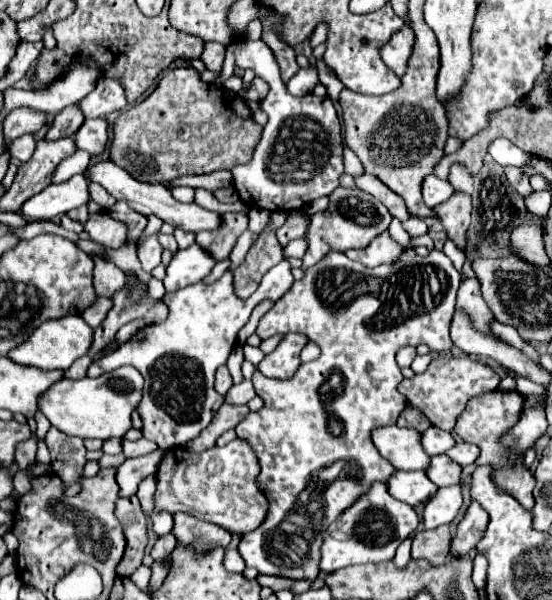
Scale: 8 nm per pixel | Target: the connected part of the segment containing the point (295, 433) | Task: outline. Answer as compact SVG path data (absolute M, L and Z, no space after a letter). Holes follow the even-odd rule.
M407 247L407 249L403 249L403 253L401 253L401 257L399 257L399 259L397 259L397 261L393 261L393 263L389 263L389 265L381 265L381 267L373 267L373 269L369 269L369 267L363 267L363 265L361 265L361 263L357 263L357 261L351 261L351 259L347 259L347 255L345 255L345 253L339 253L339 251L329 251L329 253L327 253L327 255L325 255L325 257L323 257L323 259L321 259L321 261L319 261L319 265L315 265L315 267L311 267L311 269L307 269L307 271L305 271L305 277L303 277L303 279L301 279L301 281L295 281L295 283L293 283L293 287L291 287L291 289L289 289L289 291L287 291L287 293L285 293L285 297L283 297L283 299L279 299L279 301L277 301L277 303L275 303L275 305L273 305L273 309L271 309L271 311L267 311L267 313L265 313L265 317L263 317L263 319L261 319L261 321L259 321L259 327L257 327L257 335L259 335L259 337L271 337L271 335L277 335L277 333L279 333L279 335L285 335L285 333L289 333L289 331L293 331L293 333L305 333L305 335L307 335L307 337L309 337L309 339L311 339L311 341L315 341L315 343L317 343L317 345L319 345L319 347L321 347L321 355L319 355L319 359L315 359L315 361L313 361L313 363L305 363L305 365L303 365L303 367L299 367L299 369L297 369L297 373L295 373L295 375L293 375L293 377L291 377L291 379L267 379L267 377L263 377L263 375L261 375L261 373L260 373L260 372L259 372L259 371L257 371L257 370L255 370L255 372L254 372L254 373L253 373L253 375L252 375L252 377L251 377L251 381L252 381L252 382L253 382L253 385L255 385L255 391L257 391L257 395L261 395L261 397L263 397L263 401L265 401L265 405L263 405L263 407L261 407L261 409L259 409L259 411L255 411L255 413L249 413L249 415L247 415L247 417L245 417L245 419L243 419L243 421L241 421L241 423L239 423L239 425L237 425L237 427L235 427L235 431L237 431L237 437L241 437L241 439L245 439L245 441L249 441L249 443L251 443L251 445L253 445L253 449L255 449L255 453L257 453L257 457L259 457L259 463L261 463L261 475L259 475L259 479L257 479L257 483L259 483L259 485L261 485L261 489L263 489L263 491L265 491L265 495L267 495L267 499L269 499L269 503L271 503L271 507L269 507L269 511L267 511L267 517L265 517L265 521L263 521L263 523L261 523L261 525L259 525L259 527L257 527L257 529L255 529L255 531L251 531L251 533L245 533L245 535L243 535L243 539L241 539L241 543L239 543L239 551L241 551L241 555L243 555L243 559L245 559L245 563L247 563L247 567L255 567L255 569L257 569L257 571L261 571L261 573L265 573L265 575L279 575L279 577L287 577L287 579L309 579L309 581L313 581L313 579L317 579L317 575L319 575L319 563L320 563L320 551L321 551L321 541L323 541L323 533L325 533L325 529L327 529L327 527L329 527L329 523L333 523L333 521L335 521L335 519L337 519L337 517L339 517L339 515L341 515L341 513L343 513L343 511L345 511L345 509L349 509L349 505L353 505L353 501L357 501L357 497L361 497L361 493L367 493L367 491L369 491L369 489L371 489L371 485L373 485L373 481L381 481L381 483L387 483L387 481L389 481L389 477L391 477L391 475L393 475L393 473L395 473L395 469L393 469L393 465L391 465L391 463L389 463L389 461L385 461L385 459L383 459L383 457L381 457L381 455L379 455L379 451L377 451L377 447L375 447L375 445L373 445L373 441L371 441L371 431L373 431L373 429L377 429L377 427L385 427L385 425L393 425L393 423L397 423L397 417L399 417L399 415L401 415L401 411L403 411L403 409L405 409L405 405L407 405L407 399L405 399L405 397L401 397L401 393L399 393L399 391L397 391L397 385L399 385L399 383L401 383L401 371L399 371L399 365L397 365L397 361L395 361L395 353L397 353L397 351L399 351L399 349L401 349L401 347L407 347L407 345L411 345L411 347L417 347L417 345L421 345L421 343L425 343L425 345L427 345L427 347L429 347L429 349L431 349L431 351L437 351L437 353L441 353L441 351L449 351L449 349L453 349L453 341L451 341L451 337L449 337L449 325L451 325L451 319L453 319L453 313L455 313L455 293L457 293L457 289L459 289L459 283L461 283L461 275L459 275L459 273L457 273L457 269L455 269L455 267L453 267L453 263L451 263L451 259L449 259L449 257L447 257L447 255L445 255L445 253L443 253L443 251L431 251L431 253L429 253L429 255L427 255L427 257L419 257L419 255L417 255L417 253L415 253L415 249L413 249L413 247ZM335 463L341 463L341 469L339 469L339 473L337 473L337 475L335 475L335 477L331 477L331 479L329 479L329 481L327 481L327 473L329 473L329 469L331 469L331 467L333 467L333 465L335 465ZM307 501L315 501L315 503L317 503L317 511L315 511L315 513L311 513L311 509L309 509L309 507L305 507L305 505L303 505L303 503L307 503ZM313 517L317 517L317 521L319 521L319 533L317 533L317 537L313 537L313 529L309 529L309 527L311 527L311 521L313 521ZM301 557L305 557L305 558L304 558L304 564L303 564L303 566L296 566L296 567L294 567L294 568L293 568L293 567L283 567L283 565L297 565L297 561L301 561Z

